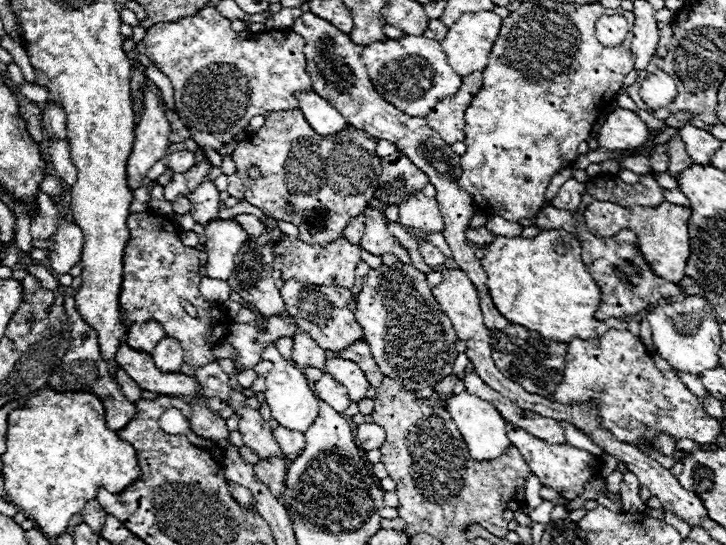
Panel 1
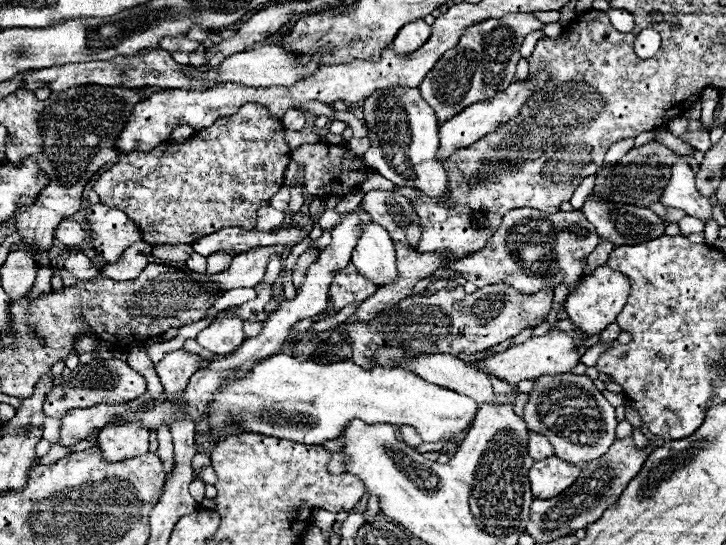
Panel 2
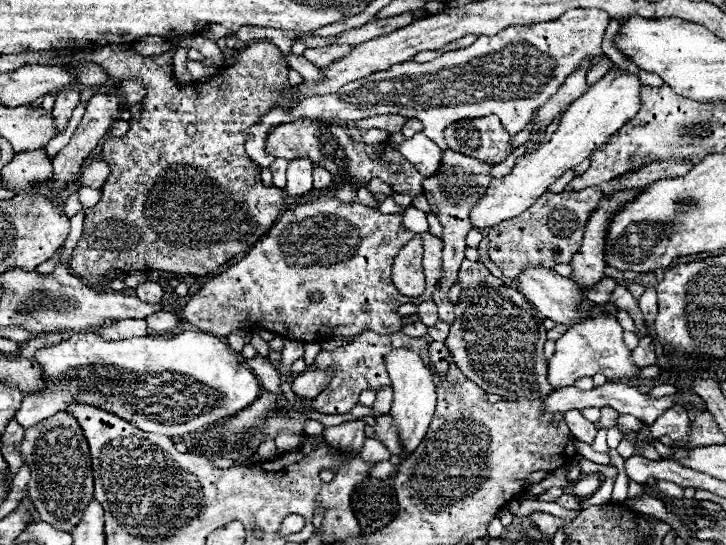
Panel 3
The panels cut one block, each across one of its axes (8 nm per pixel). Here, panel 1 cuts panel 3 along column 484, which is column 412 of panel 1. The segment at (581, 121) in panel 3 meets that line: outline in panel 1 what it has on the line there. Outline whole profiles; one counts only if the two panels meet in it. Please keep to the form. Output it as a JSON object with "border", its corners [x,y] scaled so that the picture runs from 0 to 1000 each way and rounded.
{"border":[[[570,352],[559,371],[551,374],[551,404],[554,415],[576,418],[584,426],[609,426],[612,404],[601,363],[590,363],[581,352]]]}

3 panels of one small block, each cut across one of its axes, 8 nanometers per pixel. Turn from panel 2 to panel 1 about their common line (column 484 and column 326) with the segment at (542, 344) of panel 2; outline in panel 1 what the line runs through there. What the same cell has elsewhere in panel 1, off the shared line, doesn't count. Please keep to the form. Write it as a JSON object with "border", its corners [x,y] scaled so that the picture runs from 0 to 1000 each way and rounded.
{"border":[[[452,657],[446,668],[446,683],[452,683],[460,697],[479,712],[485,738],[496,738],[499,730],[504,730],[504,716],[510,705],[493,668],[474,657]]]}

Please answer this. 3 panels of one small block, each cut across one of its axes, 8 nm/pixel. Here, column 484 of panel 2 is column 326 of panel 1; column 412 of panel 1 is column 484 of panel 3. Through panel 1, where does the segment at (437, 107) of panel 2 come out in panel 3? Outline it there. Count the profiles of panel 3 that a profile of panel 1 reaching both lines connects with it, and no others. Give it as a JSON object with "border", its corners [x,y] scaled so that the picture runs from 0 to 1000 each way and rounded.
{"border":[[[678,209],[667,217],[645,217],[620,228],[612,239],[617,268],[642,286],[667,294],[678,305],[694,297],[705,283],[705,250],[697,246],[691,224]]]}

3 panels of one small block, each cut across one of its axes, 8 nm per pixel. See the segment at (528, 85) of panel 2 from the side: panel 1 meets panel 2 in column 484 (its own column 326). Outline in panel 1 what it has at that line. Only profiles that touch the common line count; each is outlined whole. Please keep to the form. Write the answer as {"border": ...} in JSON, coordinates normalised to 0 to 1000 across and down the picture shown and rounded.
{"border":[[[413,165],[405,172],[410,183],[410,198],[413,206],[421,213],[421,220],[427,224],[427,231],[433,235],[433,242],[452,250],[460,242],[468,242],[471,235],[477,235],[477,220],[468,206],[463,206],[444,176],[438,176],[430,165]]]}

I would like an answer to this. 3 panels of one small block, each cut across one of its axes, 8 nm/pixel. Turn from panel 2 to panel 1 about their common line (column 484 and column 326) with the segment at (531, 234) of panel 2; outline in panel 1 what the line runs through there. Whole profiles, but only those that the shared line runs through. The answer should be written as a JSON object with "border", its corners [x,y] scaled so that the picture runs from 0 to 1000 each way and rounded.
{"border":[[[388,429],[386,440],[377,448],[377,492],[388,499],[391,514],[416,514],[419,521],[435,525],[471,525],[485,528],[490,488],[499,481],[499,451],[482,448],[477,437],[466,437],[449,451],[441,448],[419,448],[410,437]]]}

